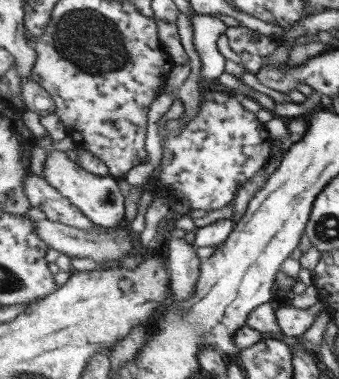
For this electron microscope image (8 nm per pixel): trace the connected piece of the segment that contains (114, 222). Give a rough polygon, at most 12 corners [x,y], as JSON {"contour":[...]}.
{"contour":[[63,151],[46,181],[97,227],[118,228],[125,196],[113,176],[89,173]]}

